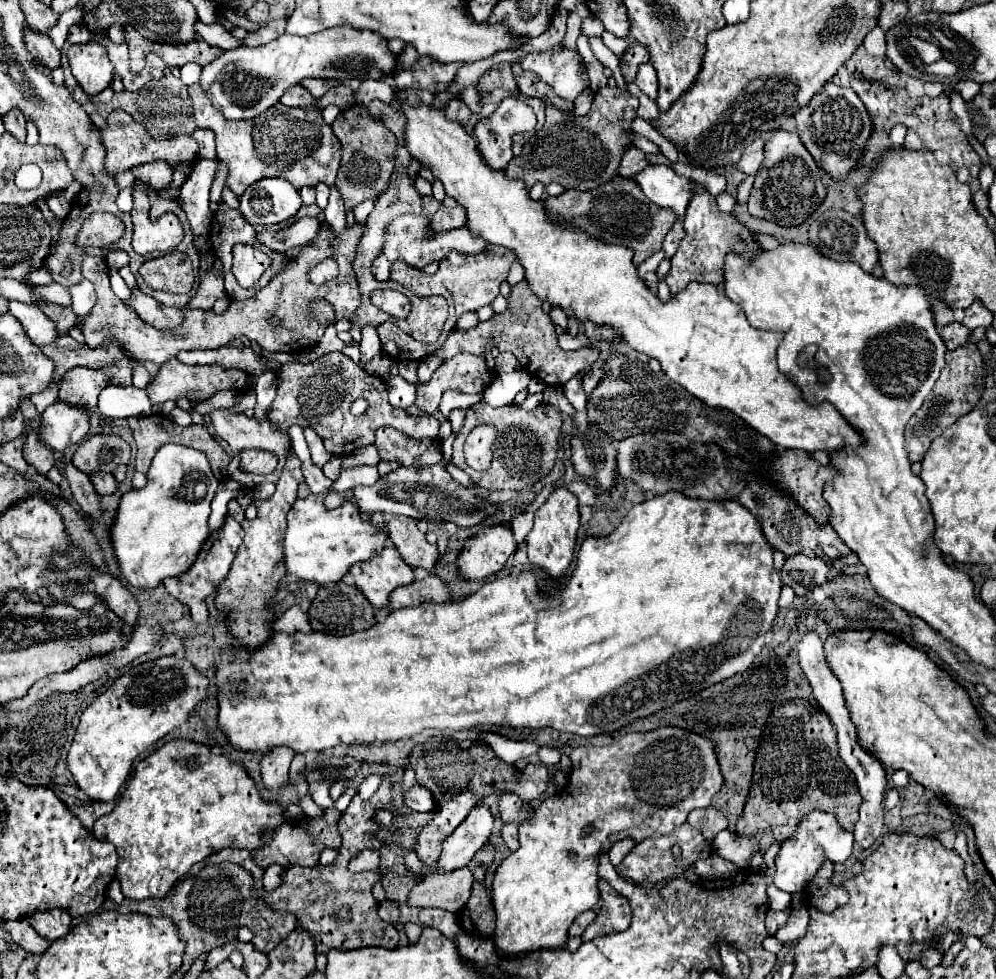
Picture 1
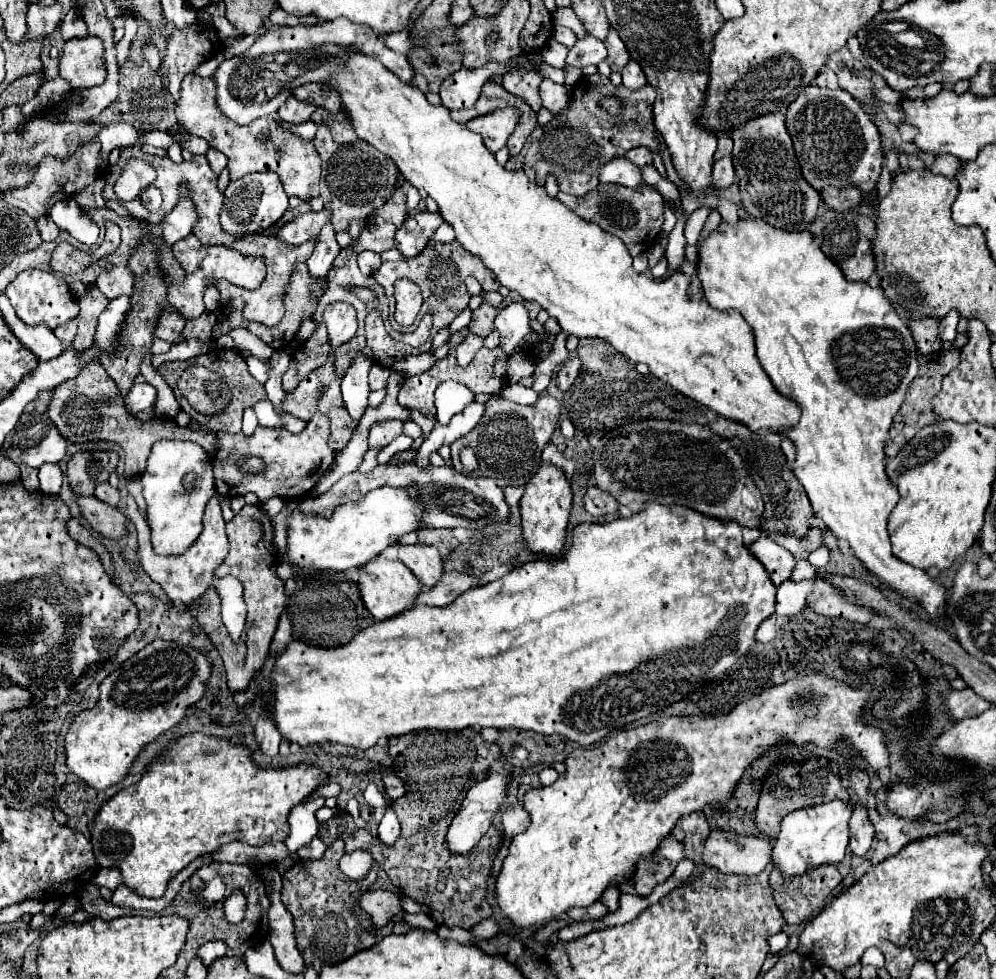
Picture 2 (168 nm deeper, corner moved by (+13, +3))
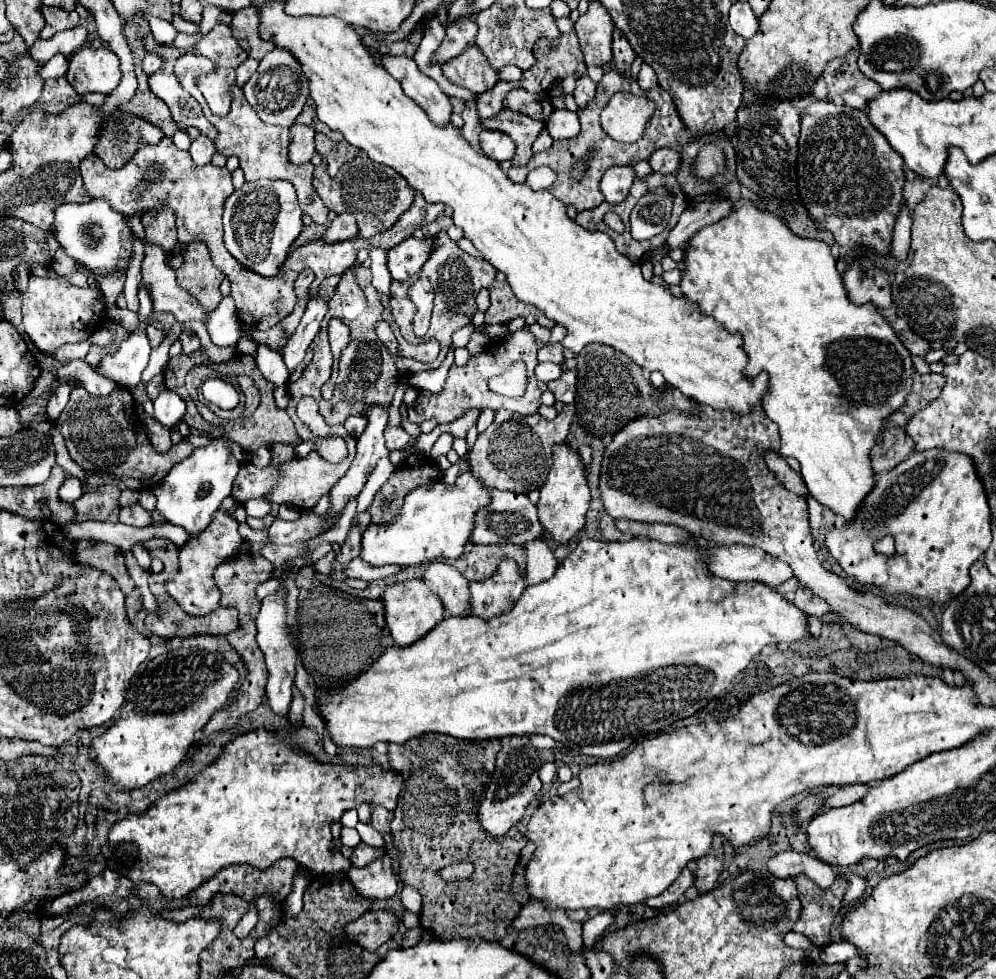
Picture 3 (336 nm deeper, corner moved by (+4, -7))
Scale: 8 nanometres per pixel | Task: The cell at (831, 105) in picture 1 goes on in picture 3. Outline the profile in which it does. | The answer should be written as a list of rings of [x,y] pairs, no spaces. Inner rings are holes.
[[[815,100],[801,112],[797,156],[799,196],[815,226],[833,232],[841,246],[841,256],[851,256],[859,246],[879,256],[889,254],[895,220],[907,202],[903,184],[903,158],[871,126],[863,110]]]

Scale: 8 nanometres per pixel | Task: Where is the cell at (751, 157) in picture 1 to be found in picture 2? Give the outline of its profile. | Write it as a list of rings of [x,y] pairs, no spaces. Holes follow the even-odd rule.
[[[724,156],[722,160],[714,162],[714,170],[712,170],[712,184],[716,188],[726,188],[734,182],[734,164],[732,164],[732,156]]]

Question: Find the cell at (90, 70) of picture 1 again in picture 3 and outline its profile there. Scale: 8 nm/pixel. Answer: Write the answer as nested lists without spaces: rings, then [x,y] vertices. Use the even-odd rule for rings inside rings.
[[[81,48],[71,56],[65,78],[79,94],[109,94],[121,82],[119,58],[109,48]]]

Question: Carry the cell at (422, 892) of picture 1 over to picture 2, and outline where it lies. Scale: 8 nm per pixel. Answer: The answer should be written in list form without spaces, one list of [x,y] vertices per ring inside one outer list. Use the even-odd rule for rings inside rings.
[[[368,890],[360,896],[358,904],[366,914],[370,914],[374,928],[382,928],[390,922],[392,916],[400,914],[402,908],[402,894],[388,892],[388,890]]]

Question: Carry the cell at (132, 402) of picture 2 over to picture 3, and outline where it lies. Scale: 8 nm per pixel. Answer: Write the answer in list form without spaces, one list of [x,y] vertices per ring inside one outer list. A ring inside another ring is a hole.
[[[163,390],[155,398],[153,406],[155,406],[155,420],[161,422],[167,428],[173,428],[175,424],[179,424],[183,420],[185,412],[187,412],[185,402],[181,400],[181,396],[171,392],[171,390]]]

